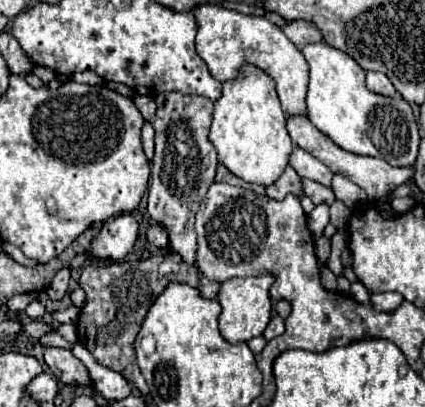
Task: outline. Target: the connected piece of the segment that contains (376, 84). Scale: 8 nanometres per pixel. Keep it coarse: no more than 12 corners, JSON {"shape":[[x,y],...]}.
{"shape":[[368,71],[366,87],[372,93],[394,97],[394,85],[384,73]]}

